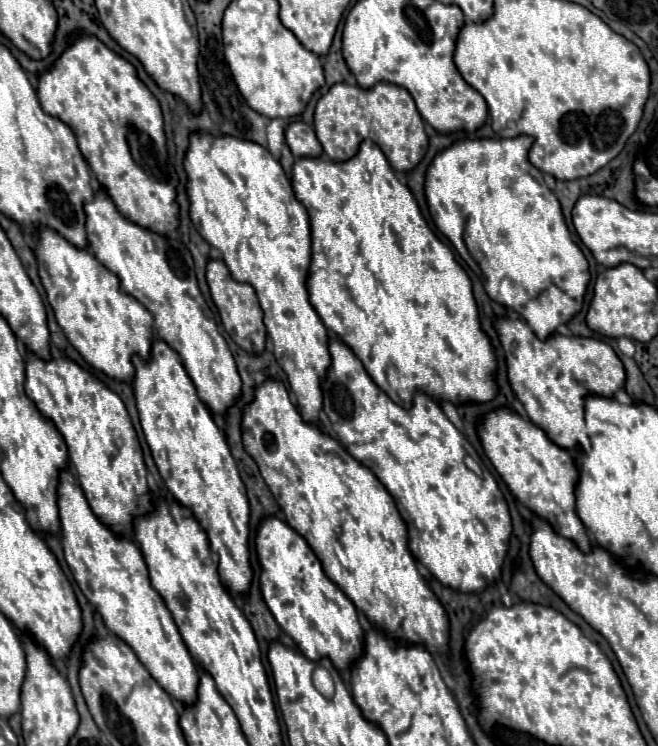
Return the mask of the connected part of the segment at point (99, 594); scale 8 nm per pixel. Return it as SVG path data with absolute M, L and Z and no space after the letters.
M61 472L59 484L59 518L61 518L61 542L65 560L77 580L85 598L97 608L107 630L119 636L133 648L141 664L149 670L153 680L183 706L191 706L197 700L199 668L189 656L189 650L163 602L149 582L147 564L139 546L115 536L109 526L101 524L89 508L81 488L69 472Z

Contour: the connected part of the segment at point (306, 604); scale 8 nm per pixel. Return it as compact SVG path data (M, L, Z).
M265 518L257 530L257 558L261 564L263 598L279 622L293 638L299 652L309 660L329 658L337 670L349 670L349 662L365 646L363 626L353 602L325 576L321 562L289 524L277 518Z

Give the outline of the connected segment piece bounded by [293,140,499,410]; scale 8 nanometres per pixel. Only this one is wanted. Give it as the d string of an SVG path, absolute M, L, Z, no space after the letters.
M365 140L361 144L357 156L347 162L341 162L341 164L331 162L327 158L299 158L293 166L293 190L295 190L297 200L307 208L307 214L311 220L313 258L311 258L311 270L309 270L309 280L307 280L311 304L317 310L317 314L321 316L327 330L333 332L343 344L347 344L353 350L353 354L363 362L363 366L365 366L367 374L373 378L373 382L377 386L381 386L381 390L385 390L385 394L389 394L389 398L393 398L393 402L397 402L405 410L409 410L409 406L413 406L415 392L425 392L437 402L447 400L453 406L487 404L489 400L493 400L499 394L499 386L495 382L497 358L495 358L495 350L491 346L489 336L481 330L481 320L479 320L479 310L477 310L477 304L473 298L471 280L469 280L467 272L459 266L459 262L455 260L451 248L445 246L435 236L435 232L429 228L429 224L425 222L425 218L419 212L419 206L417 206L413 194L409 192L409 188L405 184L401 184L397 180L385 154L381 152L381 148L375 142Z

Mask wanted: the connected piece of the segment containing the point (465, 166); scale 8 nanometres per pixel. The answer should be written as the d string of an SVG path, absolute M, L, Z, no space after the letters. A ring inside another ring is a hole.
M531 136L455 142L431 162L425 196L435 226L479 274L489 298L521 314L545 340L583 308L591 276L581 248L571 240L557 196L527 158L531 144ZM547 286L557 288L559 302L549 302Z

